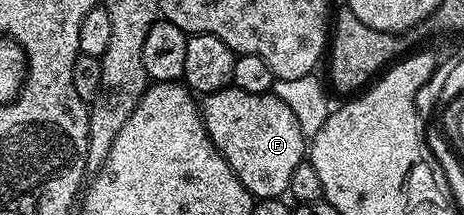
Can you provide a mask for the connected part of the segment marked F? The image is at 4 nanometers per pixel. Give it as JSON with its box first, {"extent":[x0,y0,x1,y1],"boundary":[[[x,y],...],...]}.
{"extent":[200,88,307,199],"boundary":[[[236,88],[204,95],[200,108],[205,131],[214,148],[225,157],[235,176],[239,176],[239,180],[249,189],[254,199],[281,198],[289,189],[291,172],[295,172],[295,168],[299,168],[299,164],[307,158],[307,135],[299,128],[299,120],[295,120],[291,108],[287,108],[287,104],[283,104],[283,100],[279,100],[272,92],[252,94]]]}

